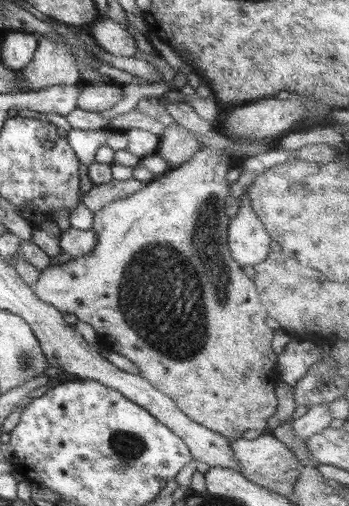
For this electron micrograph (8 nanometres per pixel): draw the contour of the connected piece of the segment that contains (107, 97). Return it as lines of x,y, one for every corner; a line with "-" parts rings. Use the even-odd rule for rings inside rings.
123,84
84,86
77,98
77,107
88,112
100,113
110,110
123,96

